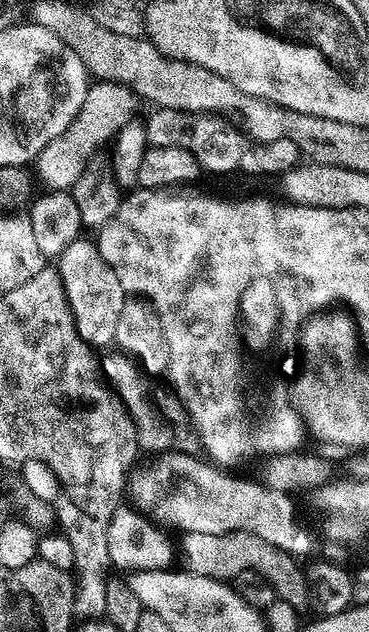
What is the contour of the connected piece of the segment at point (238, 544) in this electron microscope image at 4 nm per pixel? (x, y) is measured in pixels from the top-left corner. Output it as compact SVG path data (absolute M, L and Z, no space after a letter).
M191 532L184 539L186 539L185 552L188 562L186 565L195 574L224 582L231 582L240 576L254 574L265 578L265 582L269 582L273 586L276 597L289 602L289 606L293 606L300 614L306 613L311 608L309 582L304 565L288 552L275 546L269 546L261 538L244 532L230 532L221 536Z

